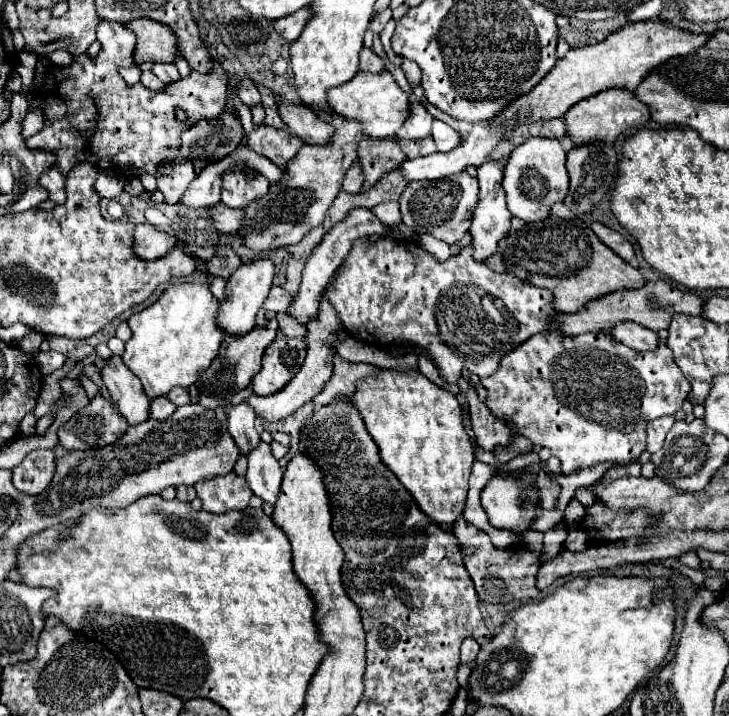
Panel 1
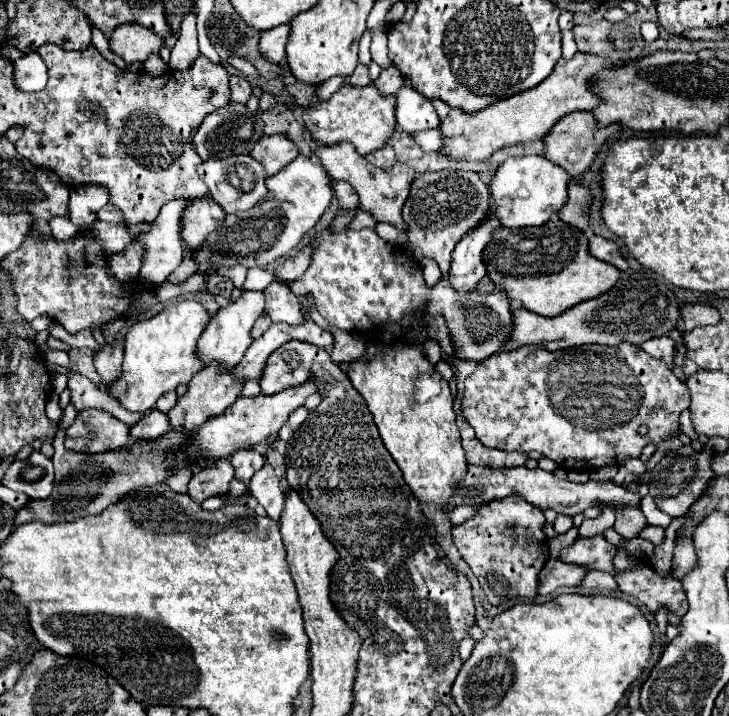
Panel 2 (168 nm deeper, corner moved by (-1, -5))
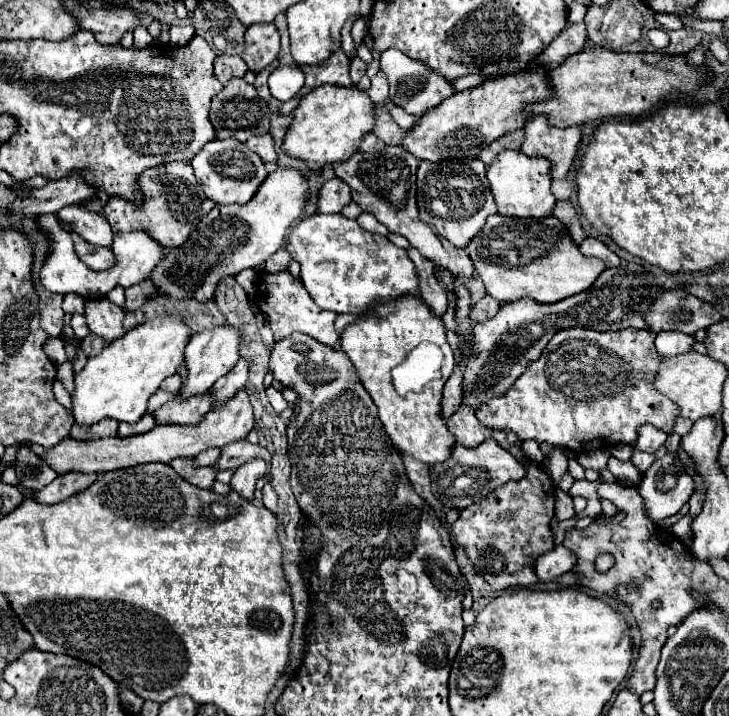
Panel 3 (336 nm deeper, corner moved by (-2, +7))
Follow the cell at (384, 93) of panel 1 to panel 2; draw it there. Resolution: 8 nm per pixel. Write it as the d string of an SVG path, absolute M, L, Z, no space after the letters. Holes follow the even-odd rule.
M344 84L337 92L325 102L317 102L310 107L310 114L306 116L306 109L303 112L303 120L307 132L311 138L319 144L341 144L341 142L351 142L355 150L361 156L367 156L375 148L385 146L385 140L393 134L395 130L395 116L393 116L393 96L381 96L375 88L375 84L365 87L355 87Z

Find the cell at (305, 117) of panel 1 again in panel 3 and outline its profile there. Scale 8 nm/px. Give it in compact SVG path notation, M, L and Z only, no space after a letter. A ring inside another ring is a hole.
M386 146L384 148L384 162L380 154L364 154L356 152L350 160L334 164L334 172L352 188L352 200L362 206L364 212L376 216L378 222L388 226L390 232L398 232L408 238L408 242L420 250L420 254L432 260L436 266L450 270L454 276L470 278L474 274L474 266L470 256L464 250L446 250L434 230L418 218L416 208L416 170L418 158L406 152L402 146ZM456 252L456 256L452 256Z

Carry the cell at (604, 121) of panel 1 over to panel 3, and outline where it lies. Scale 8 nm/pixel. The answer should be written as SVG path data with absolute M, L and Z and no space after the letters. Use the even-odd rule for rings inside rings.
M534 116L524 126L526 140L522 152L528 156L544 156L552 162L552 178L566 178L582 140L582 126L550 128L546 116Z

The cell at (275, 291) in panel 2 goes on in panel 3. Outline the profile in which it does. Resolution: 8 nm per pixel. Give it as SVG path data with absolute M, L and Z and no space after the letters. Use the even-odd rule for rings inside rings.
M278 272L278 274L263 274L258 282L257 306L262 310L270 322L270 328L274 332L274 340L282 340L286 336L290 336L292 332L304 332L312 338L316 338L322 344L334 346L340 340L340 334L334 330L334 312L322 310L314 304L314 300L310 298L310 294L306 292L304 284L300 280L296 280L290 272Z

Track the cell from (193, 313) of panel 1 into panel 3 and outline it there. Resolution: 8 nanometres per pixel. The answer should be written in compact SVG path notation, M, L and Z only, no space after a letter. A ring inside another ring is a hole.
M166 314L132 328L120 340L106 346L98 356L88 358L84 370L74 376L74 420L78 424L94 424L102 418L136 422L146 412L146 402L158 390L160 382L184 366L184 348L190 336L192 330L180 314Z

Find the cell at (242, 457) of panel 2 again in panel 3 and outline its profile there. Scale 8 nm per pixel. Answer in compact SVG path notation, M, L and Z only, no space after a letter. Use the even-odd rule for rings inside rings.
M252 458L248 462L244 462L232 476L230 488L240 492L246 500L254 498L254 488L258 478L262 478L268 472L268 464L262 458Z

